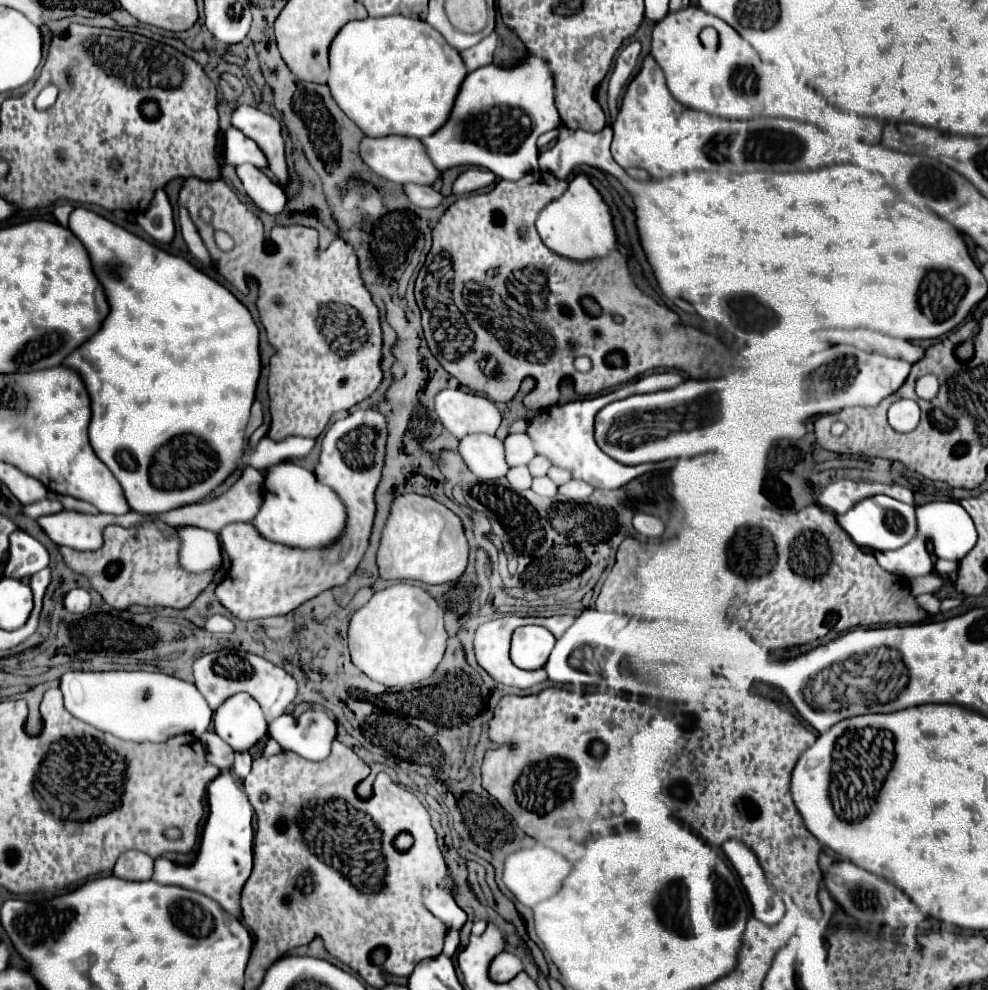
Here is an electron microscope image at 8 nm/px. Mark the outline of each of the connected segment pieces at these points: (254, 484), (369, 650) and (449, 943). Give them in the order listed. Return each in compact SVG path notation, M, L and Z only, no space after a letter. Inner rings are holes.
M247 467L243 471L243 475L219 497L207 501L207 503L199 503L199 505L189 505L189 507L181 507L177 511L169 511L165 515L153 515L153 519L161 519L171 523L171 527L181 527L181 525L195 525L195 527L203 527L209 529L213 533L219 533L221 527L229 525L229 523L239 523L239 521L251 521L253 515L259 513L261 505L263 505L263 485L265 477L263 473L259 473L257 469Z
M395 583L377 591L369 603L353 615L349 625L349 649L353 663L365 675L387 687L429 679L447 649L443 609L421 587Z
M451 930L445 937L443 953L448 957L452 957L460 943L461 930Z

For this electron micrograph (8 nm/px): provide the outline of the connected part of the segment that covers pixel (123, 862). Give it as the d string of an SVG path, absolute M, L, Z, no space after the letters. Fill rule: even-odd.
M127 851L117 859L113 875L125 881L149 881L153 875L153 859L141 851Z

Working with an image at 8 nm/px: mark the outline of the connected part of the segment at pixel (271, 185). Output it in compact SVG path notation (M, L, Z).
M245 163L237 167L237 175L243 181L247 195L255 201L255 205L261 211L269 215L279 215L285 209L287 203L285 191L275 181L271 181L261 169Z

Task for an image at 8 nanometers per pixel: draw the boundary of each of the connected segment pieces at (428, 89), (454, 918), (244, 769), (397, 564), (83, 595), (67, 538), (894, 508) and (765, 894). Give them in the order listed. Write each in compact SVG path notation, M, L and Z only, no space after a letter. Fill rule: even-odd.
M367 12L367 19L347 23L337 33L337 39L333 39L333 47L329 51L331 71L327 81L333 99L345 111L345 115L349 115L349 119L353 119L369 137L405 135L423 139L433 135L449 119L455 97L467 75L459 51L453 49L427 21L403 15L371 17Z
M437 887L427 889L427 907L437 917L441 917L449 925L449 929L461 929L467 921L465 911L455 903L455 899L447 891L441 891Z
M235 753L235 765L233 765L233 771L237 773L239 779L245 779L245 777L249 775L251 763L253 763L253 759L251 759L249 753Z
M401 495L391 505L381 545L377 551L379 575L383 579L409 579L427 585L457 581L469 561L469 543L461 519L443 503L425 495Z
M75 588L64 597L64 606L71 613L83 613L91 605L91 595L83 588Z
M59 511L39 519L41 529L49 535L55 545L65 545L77 551L93 551L103 545L103 529L111 523L131 527L147 519L147 515L127 513L121 517L115 515L85 515L77 511Z
M875 495L857 503L845 515L837 515L839 525L855 539L859 547L875 549L875 551L891 551L907 545L917 533L917 519L915 519L915 505L907 505L887 495Z
M737 839L725 841L723 851L741 877L753 907L753 915L763 923L777 923L785 915L785 903L781 893L767 883L767 877L753 851Z

